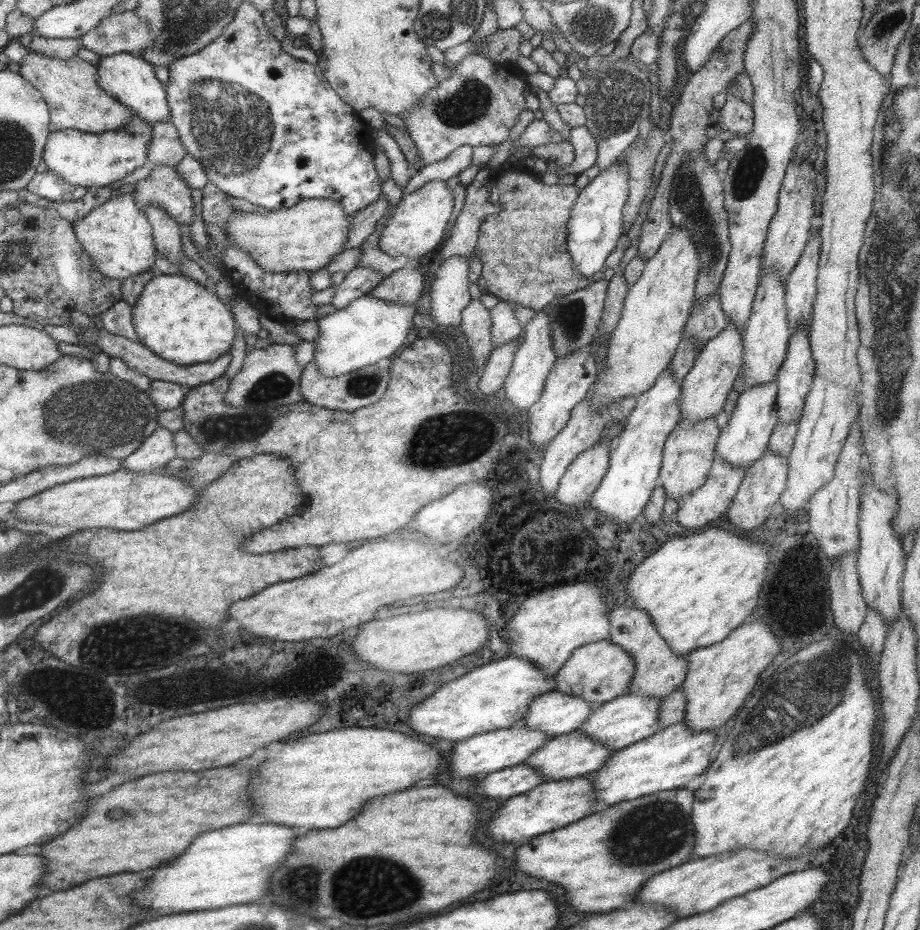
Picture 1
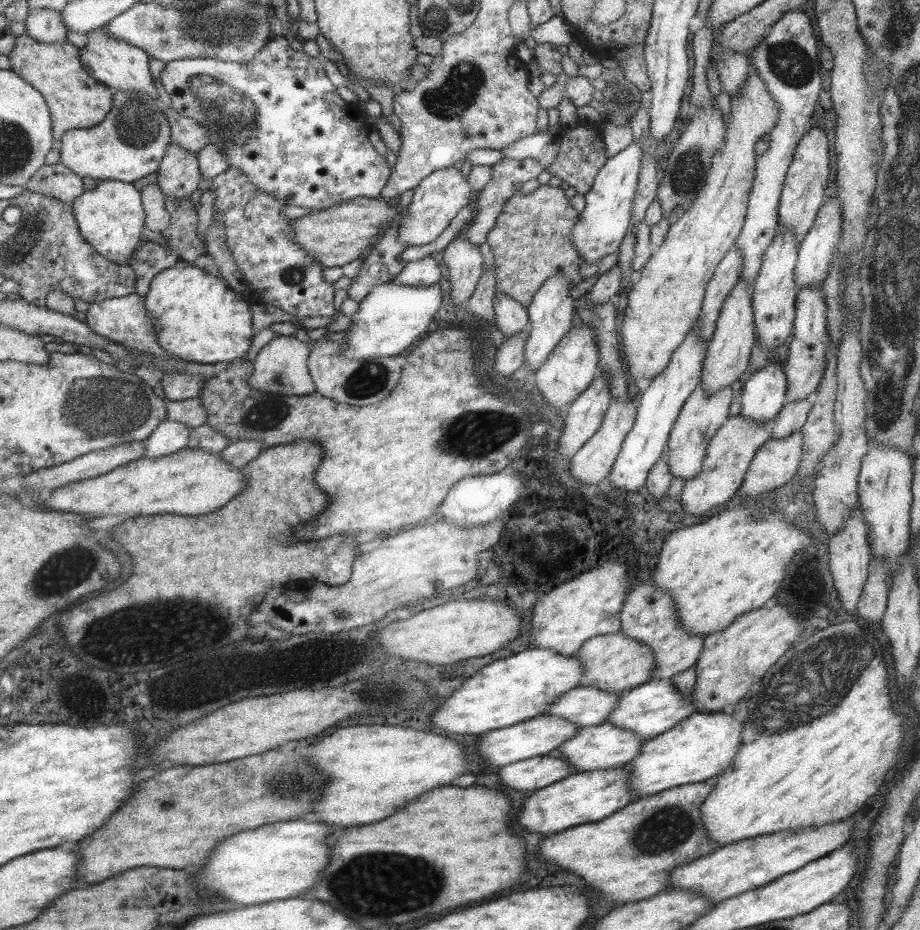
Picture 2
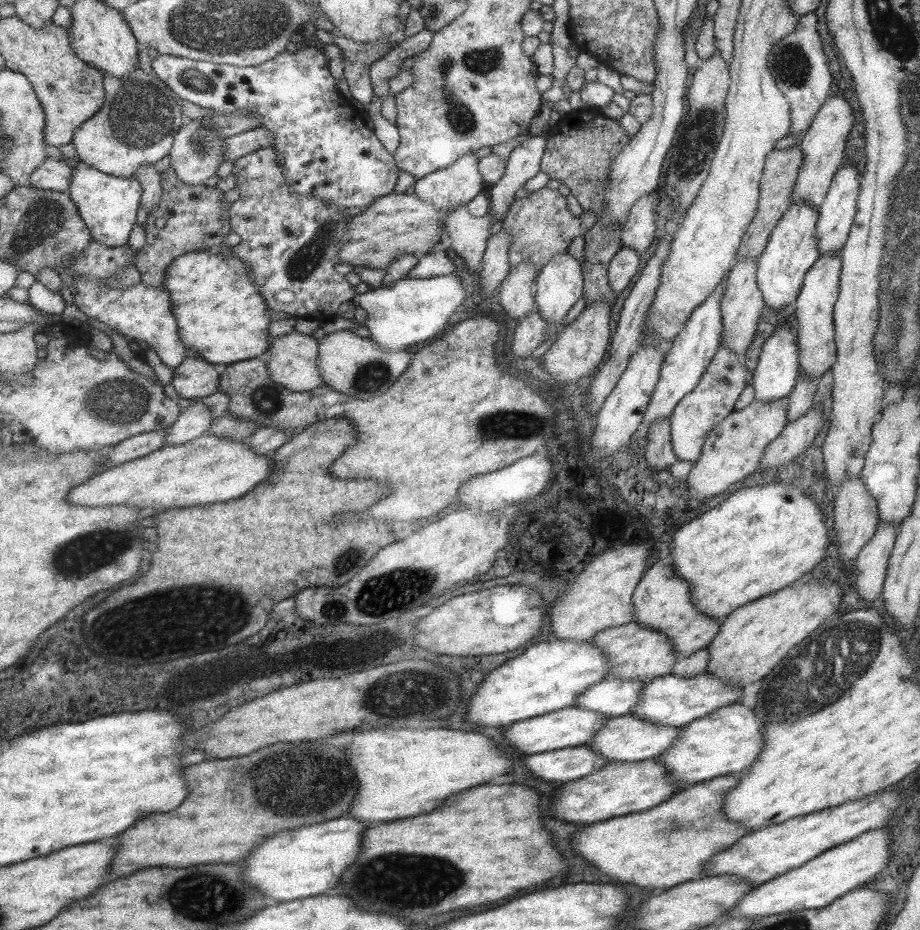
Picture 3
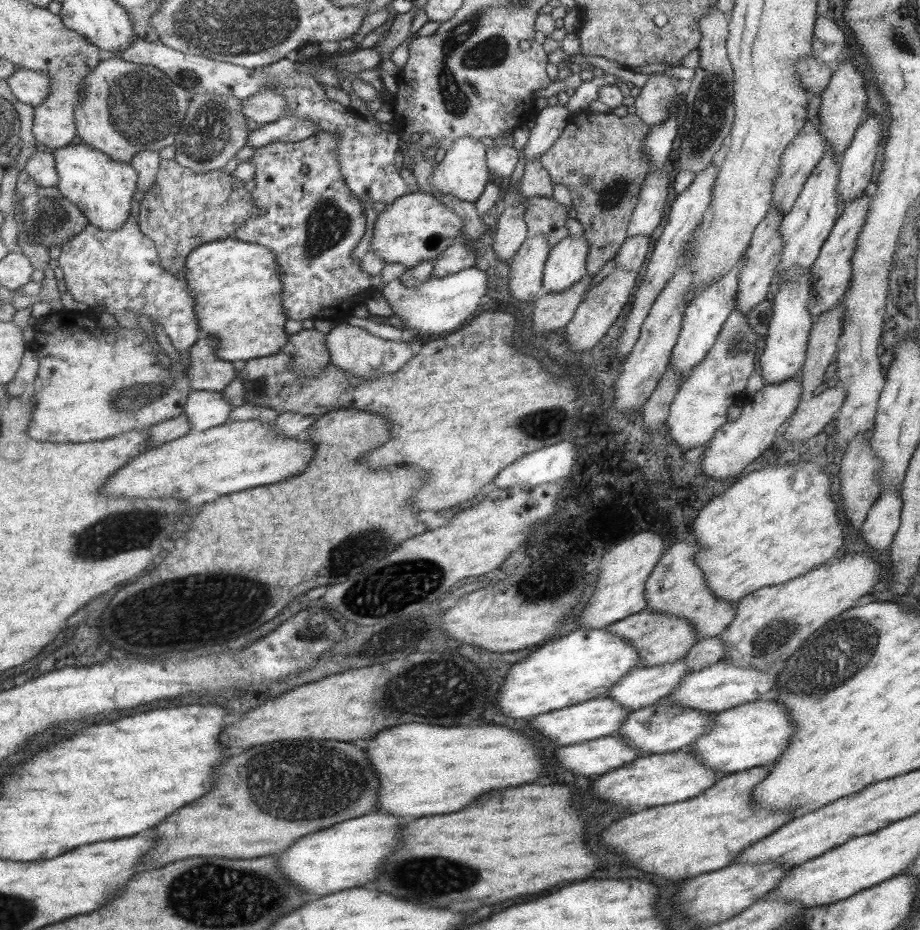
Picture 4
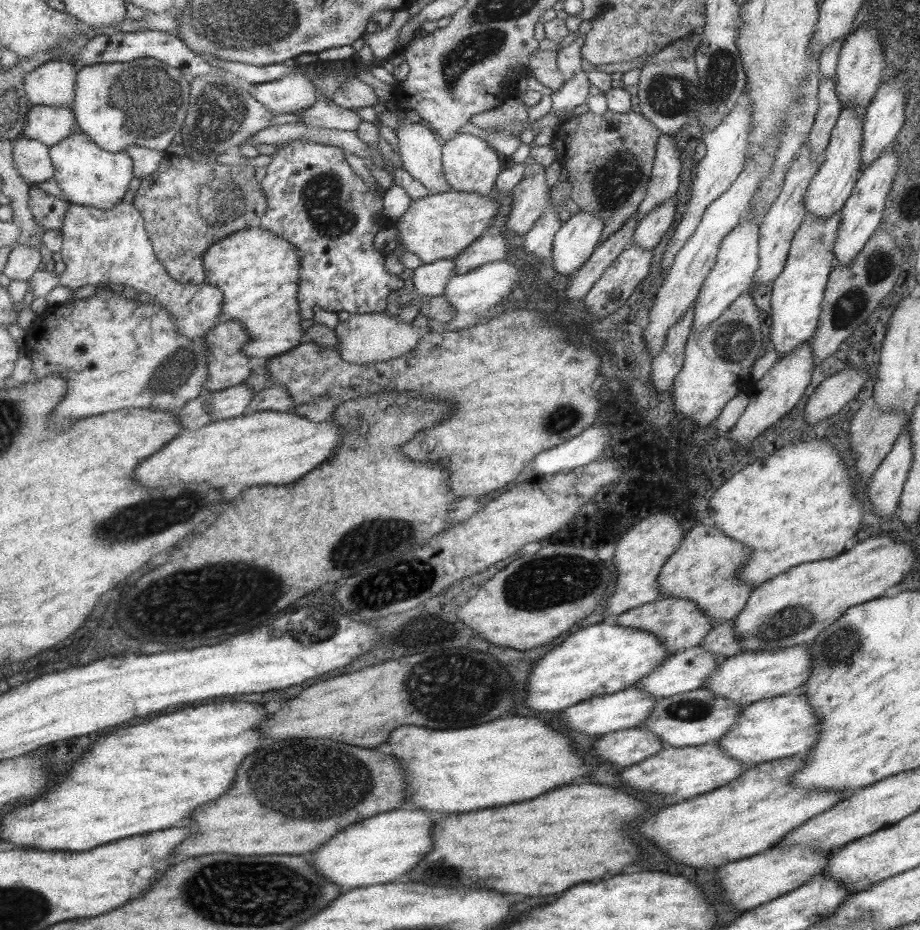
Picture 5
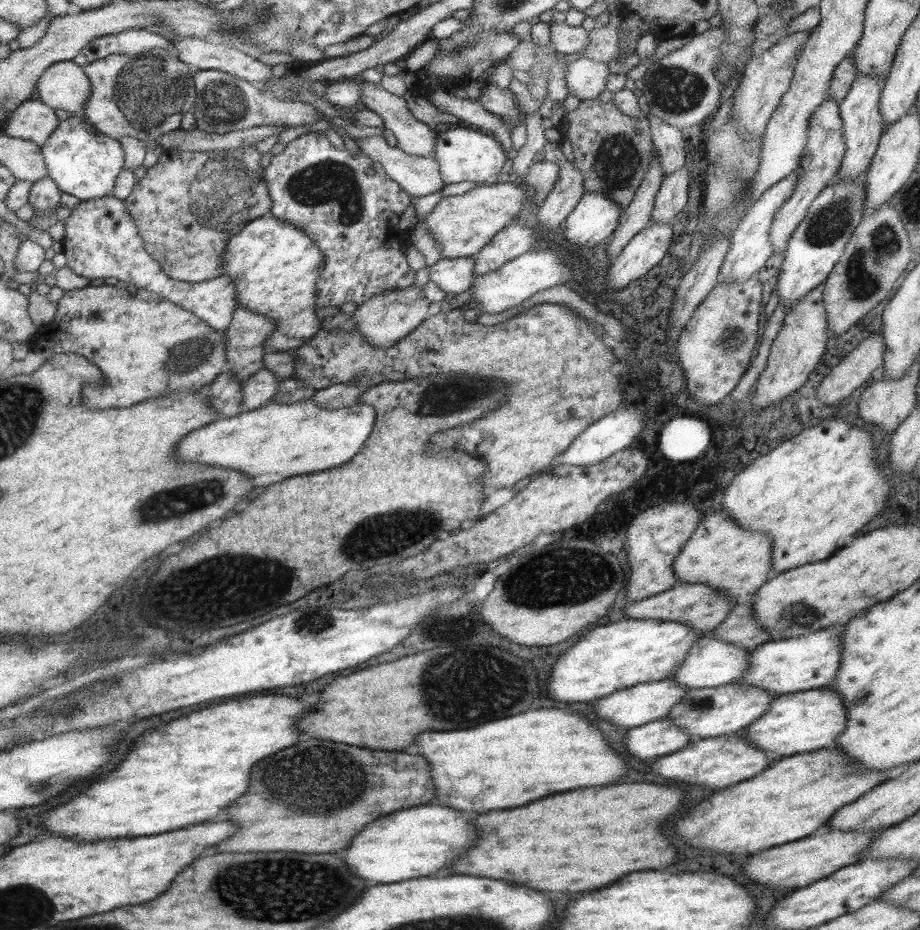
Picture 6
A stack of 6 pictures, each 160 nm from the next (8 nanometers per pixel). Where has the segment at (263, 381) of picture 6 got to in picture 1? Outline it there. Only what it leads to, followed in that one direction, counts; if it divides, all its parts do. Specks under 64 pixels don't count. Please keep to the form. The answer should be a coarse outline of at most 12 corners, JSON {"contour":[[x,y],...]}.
{"contour":[[159,426],[122,468],[153,474],[177,455],[174,433]]}

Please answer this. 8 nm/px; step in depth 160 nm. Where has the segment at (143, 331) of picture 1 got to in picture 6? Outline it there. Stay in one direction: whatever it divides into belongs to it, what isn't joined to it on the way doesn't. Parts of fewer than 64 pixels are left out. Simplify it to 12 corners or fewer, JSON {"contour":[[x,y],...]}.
{"contour":[[271,214],[230,238],[238,303],[276,322],[266,350],[322,329],[322,248]]}

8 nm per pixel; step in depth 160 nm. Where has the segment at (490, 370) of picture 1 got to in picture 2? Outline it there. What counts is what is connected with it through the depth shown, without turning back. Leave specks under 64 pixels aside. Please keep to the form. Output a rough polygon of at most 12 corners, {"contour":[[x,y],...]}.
{"contour":[[528,328],[501,342],[493,372],[509,377],[523,362]]}

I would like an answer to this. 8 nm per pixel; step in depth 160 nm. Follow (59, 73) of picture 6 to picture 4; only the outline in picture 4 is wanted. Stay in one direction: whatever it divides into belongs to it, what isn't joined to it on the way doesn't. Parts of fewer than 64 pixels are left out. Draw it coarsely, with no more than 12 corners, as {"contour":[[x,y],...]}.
{"contour":[[19,69],[8,78],[23,104],[39,106],[52,90],[48,72]]}

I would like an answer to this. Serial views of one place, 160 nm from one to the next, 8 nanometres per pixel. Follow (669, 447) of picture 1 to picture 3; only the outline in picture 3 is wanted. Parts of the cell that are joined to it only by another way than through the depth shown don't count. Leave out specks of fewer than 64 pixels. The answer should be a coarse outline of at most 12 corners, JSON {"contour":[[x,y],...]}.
{"contour":[[720,345],[669,416],[678,460],[698,460],[731,414],[745,366]]}

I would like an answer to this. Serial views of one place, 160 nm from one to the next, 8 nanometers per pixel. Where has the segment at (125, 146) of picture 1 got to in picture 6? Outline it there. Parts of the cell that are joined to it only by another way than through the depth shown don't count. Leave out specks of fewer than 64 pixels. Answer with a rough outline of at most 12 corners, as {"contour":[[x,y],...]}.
{"contour":[[167,48],[86,65],[82,116],[115,140],[158,138],[195,110],[196,73]]}

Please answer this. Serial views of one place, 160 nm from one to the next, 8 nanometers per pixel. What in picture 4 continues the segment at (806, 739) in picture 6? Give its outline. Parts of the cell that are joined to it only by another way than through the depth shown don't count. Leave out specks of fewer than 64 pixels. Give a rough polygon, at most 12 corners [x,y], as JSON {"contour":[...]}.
{"contour":[[781,703],[714,714],[685,751],[719,777],[777,760],[794,736]]}

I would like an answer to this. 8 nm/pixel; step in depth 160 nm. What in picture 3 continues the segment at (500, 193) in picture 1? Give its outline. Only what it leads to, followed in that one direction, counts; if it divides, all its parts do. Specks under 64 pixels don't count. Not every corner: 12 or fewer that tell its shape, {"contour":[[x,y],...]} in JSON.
{"contour":[[557,189],[514,199],[501,228],[509,268],[538,271],[591,227]]}

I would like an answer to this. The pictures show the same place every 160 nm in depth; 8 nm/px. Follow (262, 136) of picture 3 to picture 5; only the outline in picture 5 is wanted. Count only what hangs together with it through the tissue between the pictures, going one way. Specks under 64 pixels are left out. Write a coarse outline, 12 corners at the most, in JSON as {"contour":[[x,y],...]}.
{"contour":[[319,98],[297,123],[354,131],[361,121],[351,109]]}

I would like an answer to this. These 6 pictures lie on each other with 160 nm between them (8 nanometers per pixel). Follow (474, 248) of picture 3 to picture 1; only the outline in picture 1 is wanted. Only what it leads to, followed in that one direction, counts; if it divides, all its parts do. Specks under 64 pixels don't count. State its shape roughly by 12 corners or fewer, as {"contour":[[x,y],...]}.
{"contour":[[465,256],[441,262],[430,286],[429,316],[459,326],[470,303]]}

